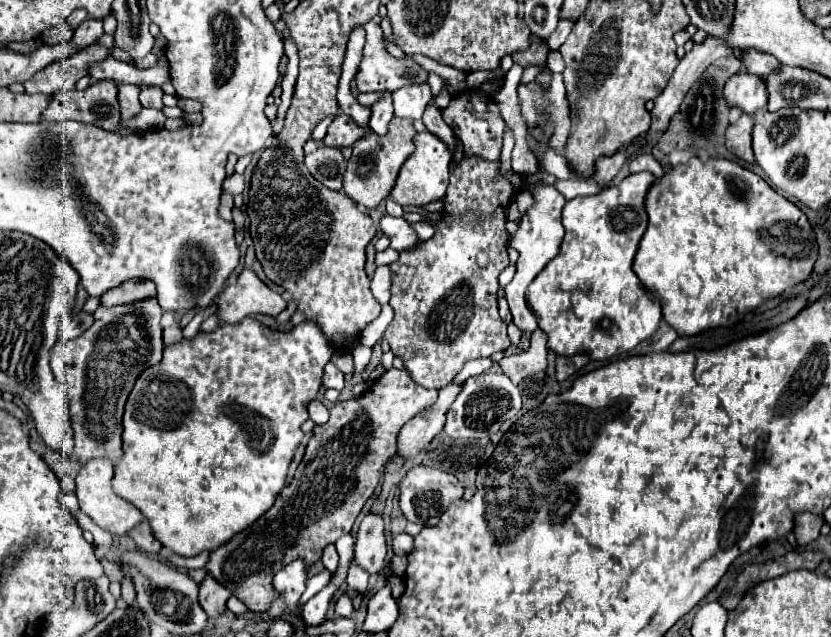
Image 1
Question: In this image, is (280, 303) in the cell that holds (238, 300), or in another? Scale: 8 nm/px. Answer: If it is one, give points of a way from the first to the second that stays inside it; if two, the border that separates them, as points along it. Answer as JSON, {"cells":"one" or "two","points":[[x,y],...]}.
{"cells":"one","points":[[247,295]]}

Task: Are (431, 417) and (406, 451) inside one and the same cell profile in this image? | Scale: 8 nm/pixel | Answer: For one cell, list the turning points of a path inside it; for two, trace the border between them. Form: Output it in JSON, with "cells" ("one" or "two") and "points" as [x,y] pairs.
{"cells":"one","points":[[429,431]]}

